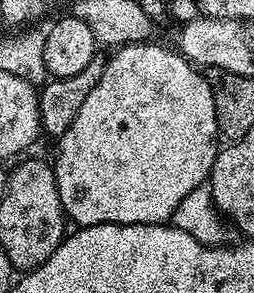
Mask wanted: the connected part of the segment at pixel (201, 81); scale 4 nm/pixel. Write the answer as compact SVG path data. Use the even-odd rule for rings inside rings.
M149 41L146 43L131 43L129 47L118 47L111 52L112 56L107 56L104 64L104 72L98 81L98 85L94 85L94 89L90 89L90 93L86 96L86 101L82 101L82 109L78 109L78 117L74 117L74 122L71 123L70 129L66 129L64 135L59 136L56 147L56 159L54 158L54 170L56 172L56 184L58 185L58 197L64 206L64 214L69 220L72 219L76 225L80 227L89 227L90 225L98 225L99 223L162 223L167 224L172 218L174 209L178 209L178 201L182 201L182 197L186 197L186 193L190 193L190 189L195 187L205 186L206 180L212 173L212 166L216 160L216 152L218 150L218 128L216 126L216 114L214 113L214 93L210 93L210 85L207 78L197 68L193 67L179 51L173 49L171 46L159 47L156 41Z

